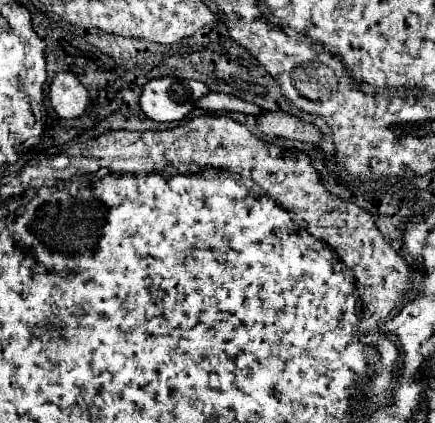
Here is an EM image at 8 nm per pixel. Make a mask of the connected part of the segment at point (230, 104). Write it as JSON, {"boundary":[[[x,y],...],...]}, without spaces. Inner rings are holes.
{"boundary":[[[208,91],[204,97],[200,97],[196,101],[196,107],[208,111],[208,113],[232,113],[232,111],[240,111],[246,115],[260,115],[260,107],[256,107],[254,103],[248,103],[240,97],[234,95],[226,95],[226,93],[216,93],[216,91]]]}

